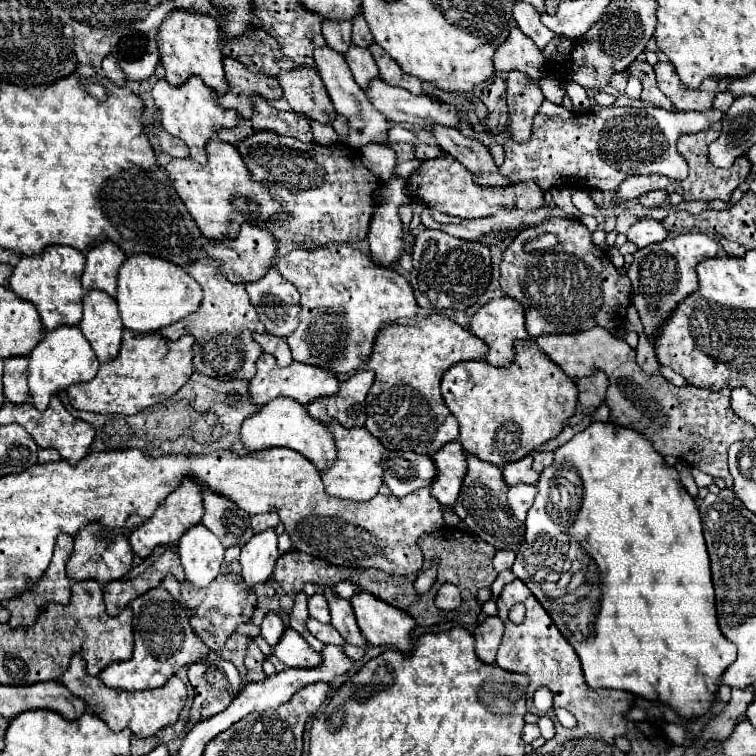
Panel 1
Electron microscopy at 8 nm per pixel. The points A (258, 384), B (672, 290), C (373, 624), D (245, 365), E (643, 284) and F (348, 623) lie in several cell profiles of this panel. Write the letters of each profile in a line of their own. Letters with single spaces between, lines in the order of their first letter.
A
B E
C
D
F

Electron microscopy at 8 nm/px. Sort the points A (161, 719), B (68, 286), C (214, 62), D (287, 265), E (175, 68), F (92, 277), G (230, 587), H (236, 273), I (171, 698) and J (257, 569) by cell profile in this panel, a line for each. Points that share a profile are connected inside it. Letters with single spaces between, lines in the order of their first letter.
A I
B
C E
D
F
G
H
J

